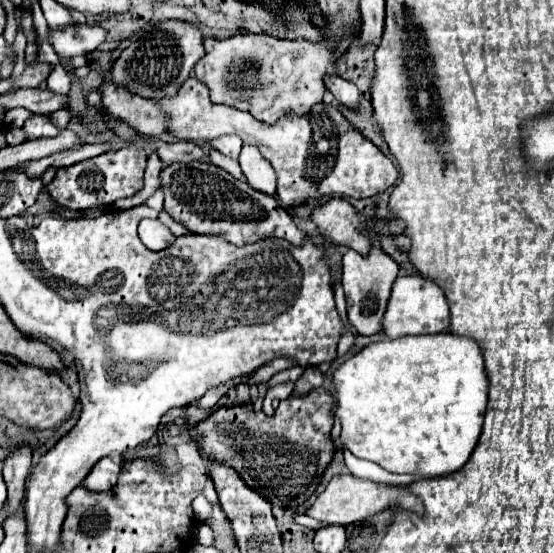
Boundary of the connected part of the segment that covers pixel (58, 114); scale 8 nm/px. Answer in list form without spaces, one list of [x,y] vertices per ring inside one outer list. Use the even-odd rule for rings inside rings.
[[[61,109],[48,116],[57,128],[63,130],[67,128],[67,125],[72,117],[72,113],[67,109]]]

